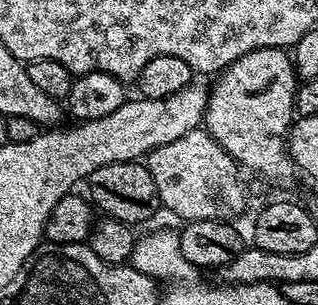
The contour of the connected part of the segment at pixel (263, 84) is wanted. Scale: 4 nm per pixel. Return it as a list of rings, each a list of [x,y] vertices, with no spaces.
[[[259,48],[239,56],[216,78],[217,91],[212,91],[205,109],[204,129],[246,171],[254,170],[277,182],[295,174],[286,138],[295,121],[293,105],[299,85],[292,57],[281,48]]]

